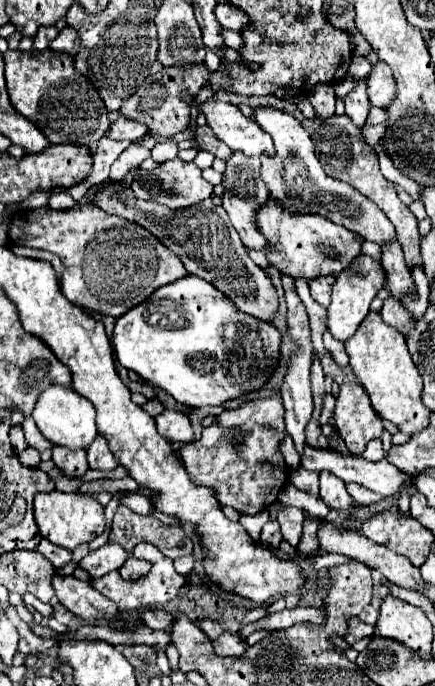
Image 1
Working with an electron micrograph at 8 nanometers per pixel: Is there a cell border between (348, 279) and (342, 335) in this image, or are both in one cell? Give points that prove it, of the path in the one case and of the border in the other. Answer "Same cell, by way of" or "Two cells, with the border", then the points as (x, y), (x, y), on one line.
Same cell, by way of (341, 326)

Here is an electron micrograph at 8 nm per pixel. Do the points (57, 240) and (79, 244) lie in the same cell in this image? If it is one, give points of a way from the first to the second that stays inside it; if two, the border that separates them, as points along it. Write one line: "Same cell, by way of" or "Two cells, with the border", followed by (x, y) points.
Same cell, by way of (67, 237)

